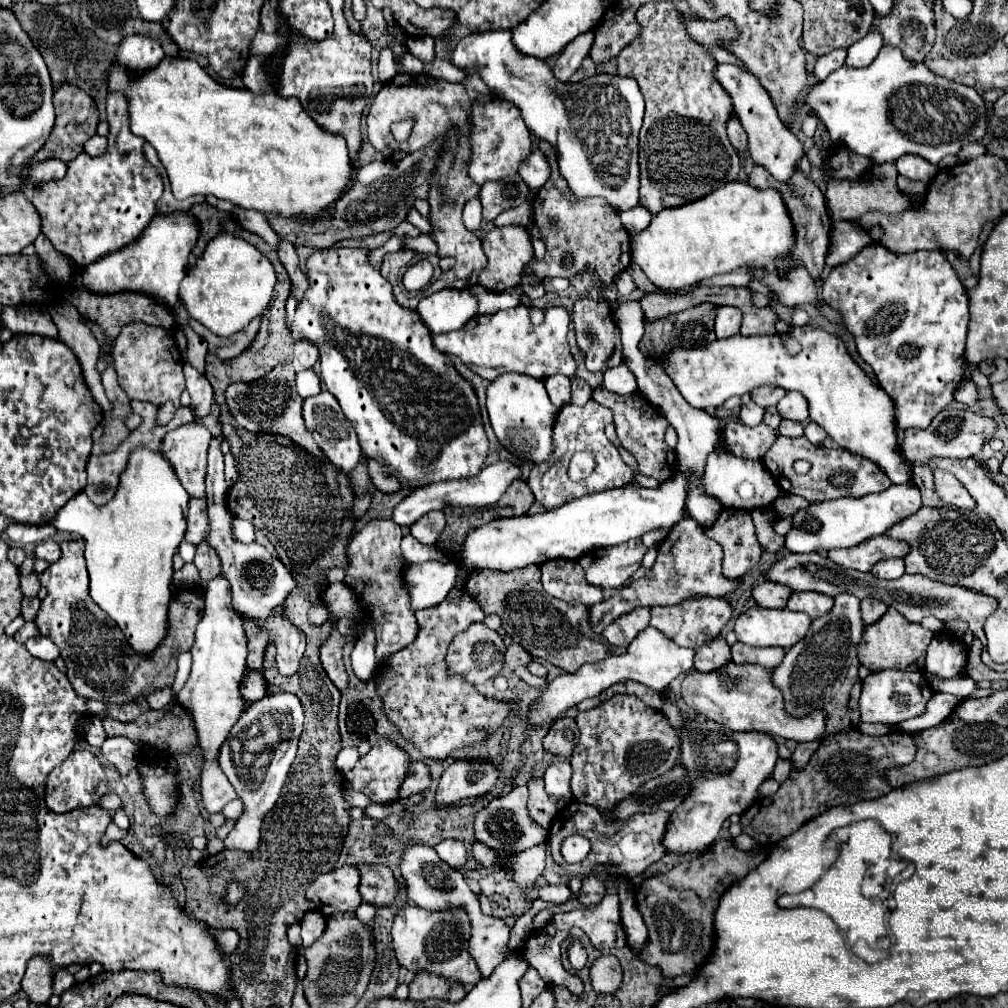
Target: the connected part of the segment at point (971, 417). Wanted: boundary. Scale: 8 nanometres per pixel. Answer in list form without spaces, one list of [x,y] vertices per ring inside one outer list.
[[[946,408],[942,410],[928,428],[916,430],[910,428],[904,432],[904,442],[902,442],[902,454],[910,464],[926,464],[932,456],[940,458],[968,458],[974,456],[982,450],[984,442],[990,440],[996,432],[996,422],[988,416],[974,414],[972,410],[962,410],[962,408]]]

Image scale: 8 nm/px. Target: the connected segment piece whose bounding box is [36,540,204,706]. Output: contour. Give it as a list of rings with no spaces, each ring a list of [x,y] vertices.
[[[84,540],[62,542],[62,556],[58,562],[50,564],[40,576],[42,586],[48,590],[44,598],[36,624],[44,636],[48,636],[60,650],[66,662],[66,674],[78,696],[100,700],[108,706],[124,706],[140,694],[146,698],[150,692],[162,686],[170,686],[176,676],[176,656],[190,650],[194,644],[194,630],[204,612],[204,598],[200,592],[182,590],[174,596],[170,604],[170,630],[160,648],[142,658],[134,654],[122,634],[122,630],[112,624],[110,616],[102,612],[88,596],[88,572],[84,562]]]

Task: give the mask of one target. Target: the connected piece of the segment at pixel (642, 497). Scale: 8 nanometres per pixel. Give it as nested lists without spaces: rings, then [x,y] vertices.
[[[678,470],[658,488],[642,488],[632,482],[610,492],[572,500],[550,512],[492,520],[468,534],[462,550],[462,568],[510,572],[554,558],[576,560],[594,548],[618,546],[632,538],[642,538],[650,530],[672,530],[686,516],[688,482],[688,474]]]

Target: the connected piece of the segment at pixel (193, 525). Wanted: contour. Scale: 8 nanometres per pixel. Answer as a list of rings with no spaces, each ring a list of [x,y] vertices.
[[[192,498],[190,500],[190,512],[188,512],[188,530],[186,530],[186,542],[198,546],[206,532],[210,532],[210,520],[206,512],[206,500],[204,498]]]

